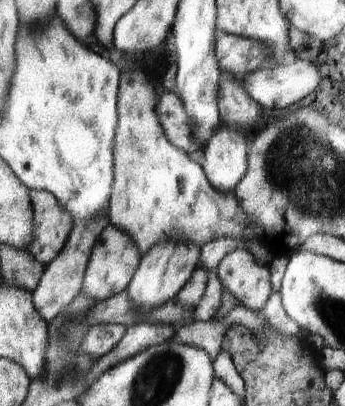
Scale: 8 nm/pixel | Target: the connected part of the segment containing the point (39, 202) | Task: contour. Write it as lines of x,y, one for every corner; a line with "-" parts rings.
31,189
31,192
37,228
36,238
28,250
49,266
66,248
76,224
75,214
53,192
38,189

